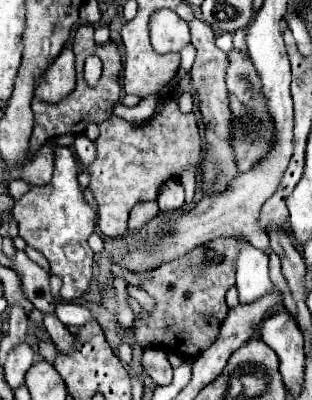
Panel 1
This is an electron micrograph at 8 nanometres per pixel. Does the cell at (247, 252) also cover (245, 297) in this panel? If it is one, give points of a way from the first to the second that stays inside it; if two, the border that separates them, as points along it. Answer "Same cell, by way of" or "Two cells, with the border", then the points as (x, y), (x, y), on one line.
Same cell, by way of (251, 275)

